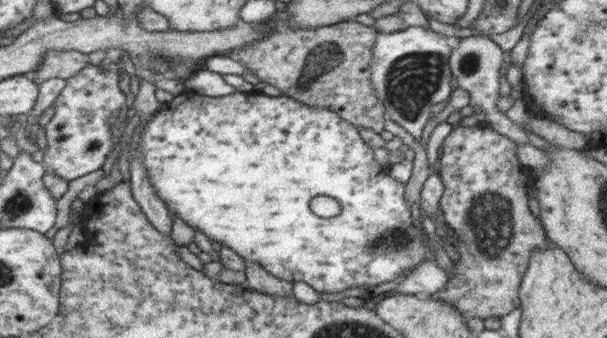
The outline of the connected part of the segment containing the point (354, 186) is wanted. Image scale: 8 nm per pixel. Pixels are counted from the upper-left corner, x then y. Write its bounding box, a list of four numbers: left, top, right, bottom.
[139,92,437,303]

